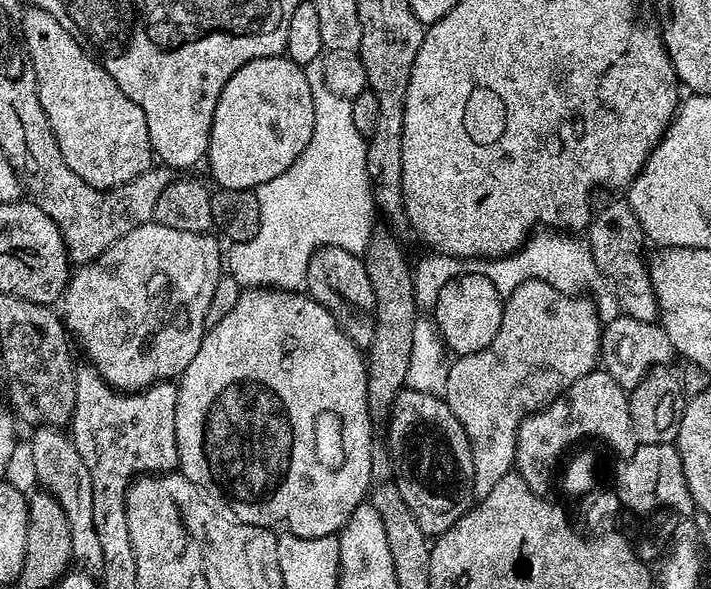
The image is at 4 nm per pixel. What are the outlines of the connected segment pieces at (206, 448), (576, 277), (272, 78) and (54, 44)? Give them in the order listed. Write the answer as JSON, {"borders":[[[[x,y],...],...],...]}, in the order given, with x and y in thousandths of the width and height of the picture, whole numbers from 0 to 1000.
{"borders":[[[[343,489],[342,494],[339,494],[333,516],[329,518],[329,526],[323,526],[323,533],[318,533],[318,540],[312,540],[312,547],[307,547],[307,553],[293,557],[291,562],[288,562],[287,572],[284,574],[284,587],[278,587],[278,601],[273,601],[273,608],[267,613],[267,621],[262,621],[262,628],[250,642],[248,749],[250,750],[250,778],[253,779],[252,800],[263,815],[273,818],[278,827],[287,829],[290,834],[297,835],[300,842],[314,851],[318,861],[321,861],[342,890],[361,890],[370,896],[380,898],[387,898],[390,895],[388,890],[395,890],[395,898],[412,903],[414,908],[423,910],[425,913],[473,910],[492,879],[492,873],[498,873],[501,861],[505,856],[513,854],[518,827],[520,825],[520,784],[523,783],[523,756],[526,752],[523,732],[526,732],[526,722],[518,701],[518,628],[508,593],[502,591],[501,582],[485,567],[477,547],[464,533],[464,526],[459,526],[459,520],[453,520],[446,509],[439,508],[437,503],[423,499],[416,492],[401,492],[397,489]]],[[[759,390],[744,401],[727,428],[682,440],[681,450],[668,440],[660,443],[658,455],[664,462],[677,460],[678,455],[681,469],[695,479],[700,499],[710,506],[737,475],[761,475],[792,496],[816,499],[827,492],[821,489],[833,489],[838,480],[845,480],[847,470],[827,423],[826,406],[816,402],[814,407],[810,401],[814,399],[793,390]]],[[[395,92],[346,105],[346,112],[336,115],[323,139],[318,139],[301,187],[290,267],[290,280],[311,321],[359,323],[366,312],[380,309],[380,302],[391,302],[397,289],[408,289],[419,261],[430,255],[430,241],[436,241],[436,228],[442,228],[446,165],[439,163],[439,143],[428,122],[432,121],[423,110]]],[[[39,10],[32,15],[31,51],[51,127],[51,158],[70,207],[70,221],[76,221],[82,255],[87,255],[87,268],[93,268],[93,282],[98,282],[115,309],[145,321],[181,312],[210,290],[217,278],[217,260],[211,248],[205,194],[200,194],[200,187],[194,187],[194,180],[183,173],[172,153],[166,153],[166,139],[149,126],[146,114],[127,93],[125,83],[97,58],[82,31],[65,24],[65,17],[58,14]]]]}

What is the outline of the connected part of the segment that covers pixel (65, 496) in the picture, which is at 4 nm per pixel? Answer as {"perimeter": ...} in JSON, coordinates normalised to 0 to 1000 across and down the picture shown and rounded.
{"perimeter":[[[56,723],[45,740],[45,795],[60,834],[68,835],[87,859],[93,886],[98,886],[101,951],[125,951],[129,961],[143,954],[143,925],[138,922],[138,900],[132,900],[132,839],[127,832],[127,798],[104,757],[100,739],[79,723]]]}

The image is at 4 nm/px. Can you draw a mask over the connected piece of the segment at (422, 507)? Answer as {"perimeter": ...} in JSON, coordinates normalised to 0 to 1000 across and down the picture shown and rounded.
{"perimeter":[[[570,657],[560,676],[554,676],[543,732],[543,747],[557,791],[560,832],[571,859],[577,859],[582,886],[594,893],[603,913],[622,908],[667,854],[667,778],[655,730],[650,730],[650,716],[639,710],[623,672],[594,669]]]}

